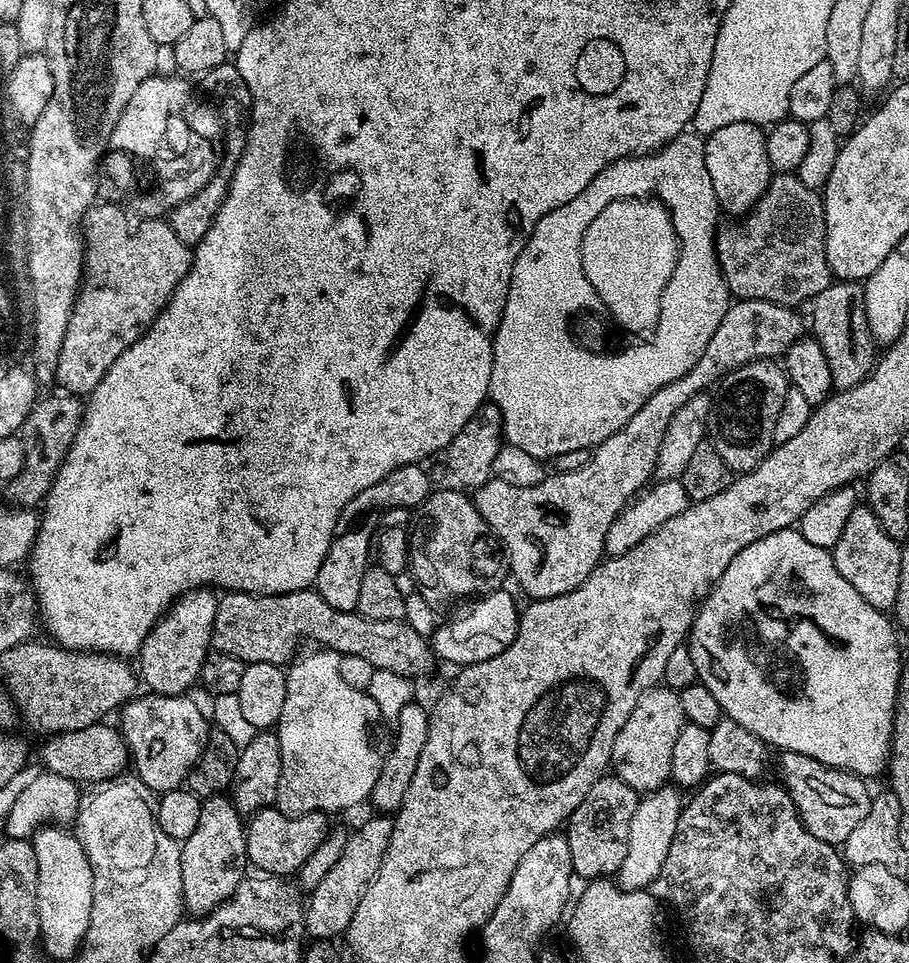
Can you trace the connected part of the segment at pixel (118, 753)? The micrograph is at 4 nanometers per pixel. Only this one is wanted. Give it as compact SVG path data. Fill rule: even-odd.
M101 722L94 726L86 726L86 730L62 732L47 737L44 749L41 750L39 759L47 771L58 774L62 778L70 778L84 784L96 784L111 781L124 767L129 767L130 753L128 744L115 727L108 722Z

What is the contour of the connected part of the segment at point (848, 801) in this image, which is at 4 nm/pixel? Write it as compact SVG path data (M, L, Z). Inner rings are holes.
M780 752L778 758L780 758L780 776L784 779L781 780L782 787L790 794L806 830L810 830L814 838L822 838L822 842L837 846L843 845L844 840L850 838L850 830L854 830L854 826L858 826L858 822L866 818L866 810L870 810L873 793L868 792L867 786L864 785L867 783L855 772L845 772L843 768L831 768L806 754Z

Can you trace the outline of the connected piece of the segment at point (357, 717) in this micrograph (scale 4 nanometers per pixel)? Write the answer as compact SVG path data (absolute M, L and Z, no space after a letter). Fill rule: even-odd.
M312 651L316 652L309 656L301 655L287 669L286 702L282 702L280 722L274 728L278 746L282 750L282 774L278 778L274 806L287 816L311 812L333 814L339 808L352 808L363 800L365 803L371 797L374 782L378 782L382 763L381 753L376 753L368 741L368 715L377 711L374 698L354 686L346 686L340 673L341 656L337 652Z

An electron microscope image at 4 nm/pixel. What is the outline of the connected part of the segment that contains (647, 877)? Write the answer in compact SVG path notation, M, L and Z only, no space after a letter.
M665 786L656 792L647 793L637 803L634 818L630 818L630 842L626 842L626 858L618 873L618 883L625 892L643 892L651 889L652 883L670 854L670 842L674 842L674 830L678 830L678 818L682 807L681 789Z

